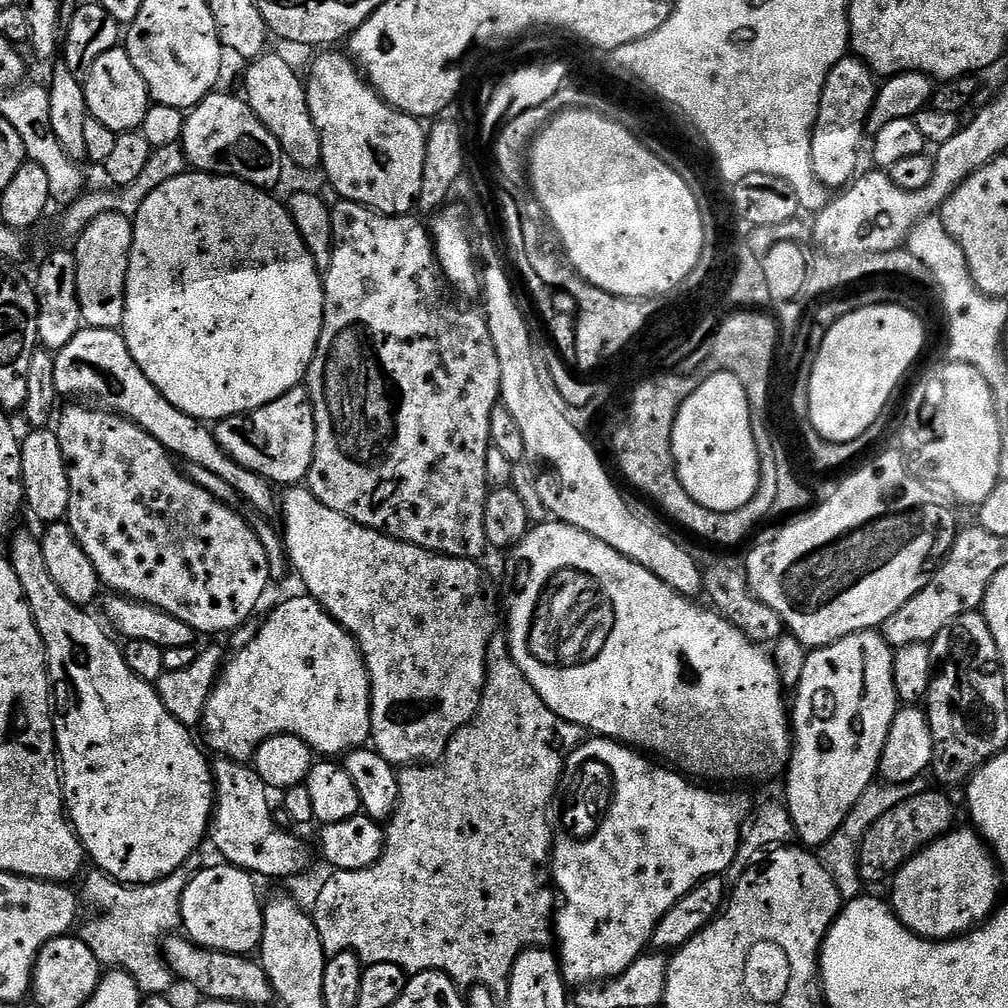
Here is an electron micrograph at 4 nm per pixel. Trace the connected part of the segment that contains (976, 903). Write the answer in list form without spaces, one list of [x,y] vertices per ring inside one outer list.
[[[971,827],[959,828],[917,853],[890,880],[893,912],[904,928],[923,940],[945,942],[966,936],[987,924],[1001,903],[1002,869],[988,841]]]

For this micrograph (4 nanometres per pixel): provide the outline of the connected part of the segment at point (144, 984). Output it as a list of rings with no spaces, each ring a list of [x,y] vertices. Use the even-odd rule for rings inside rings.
[[[198,852],[191,855],[178,870],[152,884],[125,886],[99,870],[86,878],[84,896],[102,914],[79,925],[79,938],[86,942],[103,967],[130,974],[141,995],[165,995],[176,982],[172,969],[164,962],[162,945],[183,925],[182,894],[204,866],[202,856]]]

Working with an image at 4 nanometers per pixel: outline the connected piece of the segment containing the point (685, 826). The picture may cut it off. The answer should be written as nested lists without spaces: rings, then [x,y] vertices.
[[[588,739],[581,743],[576,753],[578,756],[604,756],[604,760],[616,768],[620,800],[616,800],[616,812],[608,815],[590,842],[557,839],[550,852],[550,876],[562,901],[554,916],[554,936],[558,944],[560,940],[560,972],[568,986],[596,986],[612,981],[623,975],[638,957],[645,955],[660,919],[703,880],[720,876],[731,866],[740,848],[740,827],[744,824],[742,801],[711,792],[708,789],[711,787],[701,786],[679,771],[653,762],[647,755],[618,740]]]

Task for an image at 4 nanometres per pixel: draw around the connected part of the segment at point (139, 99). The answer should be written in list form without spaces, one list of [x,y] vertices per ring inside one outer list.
[[[117,46],[106,50],[106,54],[101,54],[98,62],[90,66],[82,83],[91,119],[102,122],[102,126],[110,126],[110,130],[117,134],[135,132],[142,128],[150,107],[150,97],[146,78],[142,78],[142,74],[138,74],[138,69],[134,67],[134,62],[130,62],[127,47]]]

